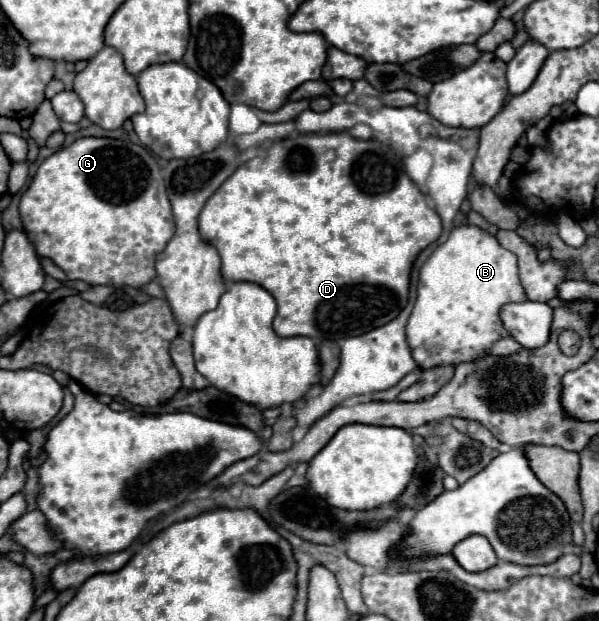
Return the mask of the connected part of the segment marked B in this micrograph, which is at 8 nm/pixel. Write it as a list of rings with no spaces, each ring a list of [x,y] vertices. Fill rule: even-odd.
[[[454,227],[448,241],[420,269],[418,299],[406,327],[408,345],[416,363],[428,369],[434,365],[458,365],[486,355],[496,339],[508,335],[498,317],[500,307],[524,299],[516,255],[502,249],[480,227]]]

